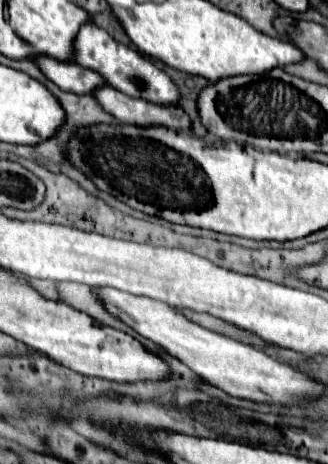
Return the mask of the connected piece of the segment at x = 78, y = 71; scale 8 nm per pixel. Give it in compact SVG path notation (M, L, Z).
M48 55L32 57L32 61L44 73L46 79L56 83L64 91L86 95L92 89L96 89L96 85L104 85L104 79L98 73L84 69L76 63L66 63L66 61L58 61L58 59L54 61L54 57L48 57Z

